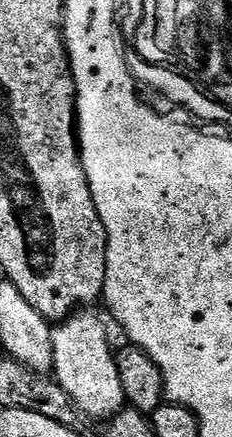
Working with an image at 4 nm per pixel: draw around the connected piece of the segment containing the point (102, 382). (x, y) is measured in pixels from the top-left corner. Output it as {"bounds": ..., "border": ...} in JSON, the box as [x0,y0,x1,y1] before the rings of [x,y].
{"bounds":[52,310,126,421],"border":[[[79,310],[73,316],[55,323],[52,328],[53,379],[68,394],[79,413],[94,420],[109,421],[126,404],[124,386],[120,386],[120,370],[116,370],[115,349],[110,348],[106,324],[94,310]]]}

